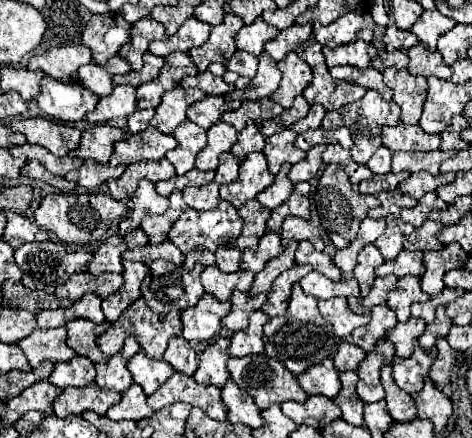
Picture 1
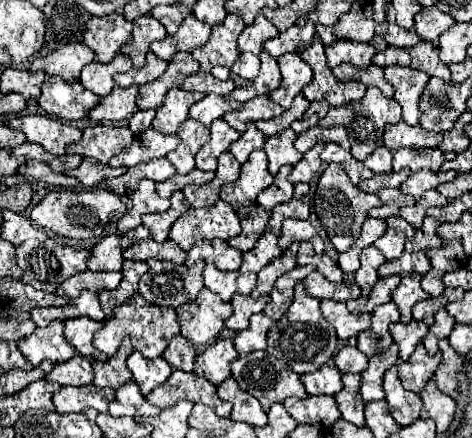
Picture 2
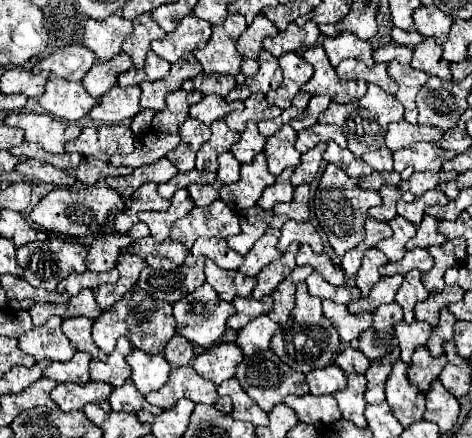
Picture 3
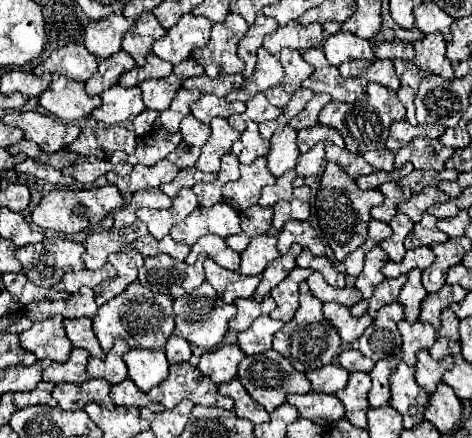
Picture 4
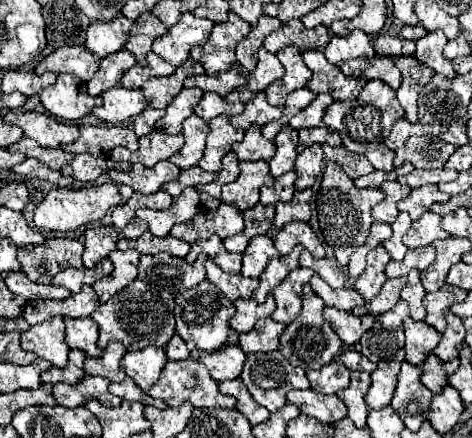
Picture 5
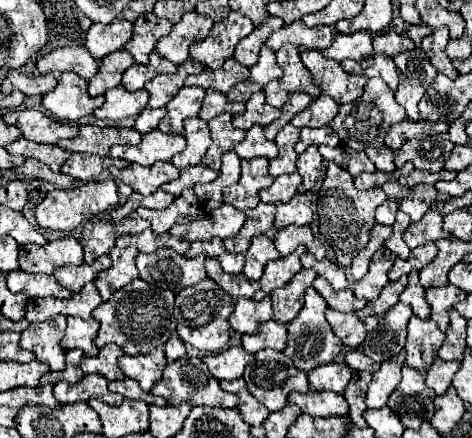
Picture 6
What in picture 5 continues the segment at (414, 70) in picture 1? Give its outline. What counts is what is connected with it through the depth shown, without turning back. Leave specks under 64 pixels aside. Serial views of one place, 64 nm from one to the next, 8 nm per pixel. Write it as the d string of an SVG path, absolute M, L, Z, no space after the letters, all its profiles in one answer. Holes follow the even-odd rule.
M440 30L430 32L428 36L416 40L416 54L414 56L416 56L416 60L420 64L430 66L434 72L440 72L440 74L444 74L448 78L454 78L456 72L452 68L452 62L446 60L444 54L442 54L446 42L448 40L446 40L444 32L440 32Z

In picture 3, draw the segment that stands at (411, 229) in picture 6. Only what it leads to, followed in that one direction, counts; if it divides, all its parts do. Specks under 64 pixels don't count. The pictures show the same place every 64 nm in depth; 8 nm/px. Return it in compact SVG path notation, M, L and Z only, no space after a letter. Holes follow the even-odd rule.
M424 216L422 224L416 228L416 234L412 240L408 240L406 250L414 250L414 248L430 248L434 244L444 244L446 238L438 232L438 220L434 216Z

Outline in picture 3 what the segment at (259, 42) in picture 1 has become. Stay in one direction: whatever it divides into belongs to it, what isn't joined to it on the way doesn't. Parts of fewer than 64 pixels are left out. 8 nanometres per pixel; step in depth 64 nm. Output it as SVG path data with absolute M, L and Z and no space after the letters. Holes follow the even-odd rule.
M258 14L254 18L254 22L240 36L240 40L238 40L238 54L242 58L256 60L260 50L262 50L262 40L266 36L274 36L276 32L278 32L278 28L272 24L272 20L268 20L264 14Z

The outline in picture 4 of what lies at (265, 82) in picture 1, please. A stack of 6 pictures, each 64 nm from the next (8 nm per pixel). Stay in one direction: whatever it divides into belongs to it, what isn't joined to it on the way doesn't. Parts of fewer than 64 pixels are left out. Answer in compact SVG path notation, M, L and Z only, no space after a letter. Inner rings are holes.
M260 48L260 52L258 52L258 64L256 64L254 74L250 78L246 78L246 82L240 88L232 90L226 96L226 100L228 102L234 102L234 100L246 102L252 96L256 96L258 92L264 92L264 90L280 84L282 76L284 76L284 70L282 70L282 64L280 64L278 56L272 56L264 48Z

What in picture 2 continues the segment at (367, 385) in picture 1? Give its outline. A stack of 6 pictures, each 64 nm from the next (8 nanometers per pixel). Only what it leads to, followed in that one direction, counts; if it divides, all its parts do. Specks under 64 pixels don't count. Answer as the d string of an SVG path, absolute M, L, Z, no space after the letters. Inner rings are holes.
M388 352L382 354L382 356L370 358L368 368L362 372L362 388L360 388L360 394L362 394L364 402L374 402L374 400L382 400L384 398L382 378L384 378L384 372L386 372L388 366L390 366Z

